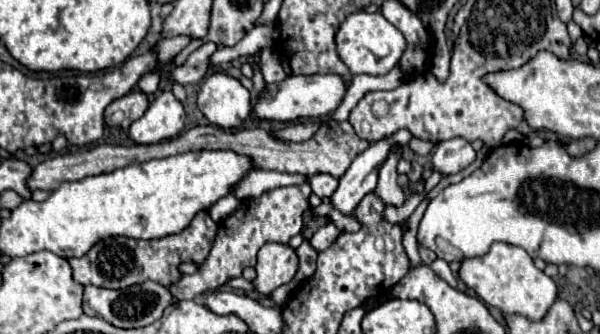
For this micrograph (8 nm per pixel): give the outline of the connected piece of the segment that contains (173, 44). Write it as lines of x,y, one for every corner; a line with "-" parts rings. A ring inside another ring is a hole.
174,36
174,38
166,38
164,42
160,40
158,46
156,46
156,50
158,50
158,68
170,64
172,58
180,50
184,50
190,42
192,42
192,38
188,38
188,36

